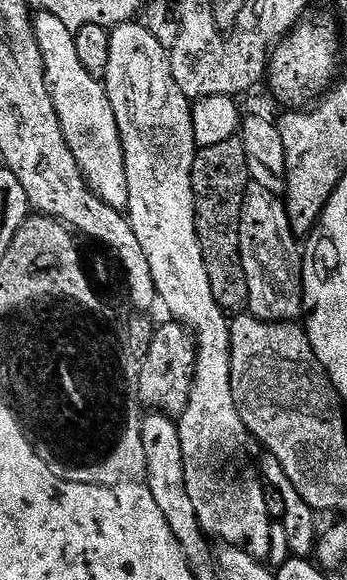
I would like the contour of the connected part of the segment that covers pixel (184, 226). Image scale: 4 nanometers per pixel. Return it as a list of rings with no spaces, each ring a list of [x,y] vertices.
[[[135,21],[125,22],[124,25],[114,26],[110,30],[111,38],[109,39],[109,67],[105,78],[105,88],[107,90],[107,98],[115,112],[117,119],[117,127],[121,135],[121,143],[125,151],[125,173],[127,182],[129,183],[129,203],[126,207],[126,214],[129,216],[131,226],[133,227],[133,235],[137,235],[137,243],[141,243],[141,251],[145,251],[145,259],[149,259],[149,271],[153,271],[153,283],[155,284],[155,292],[161,305],[171,312],[170,316],[178,321],[180,325],[187,326],[192,333],[195,334],[195,350],[197,351],[197,367],[195,368],[195,378],[193,379],[193,391],[189,395],[189,407],[185,407],[183,414],[177,419],[179,426],[179,434],[181,435],[181,455],[185,459],[185,487],[189,487],[189,499],[193,499],[193,507],[197,507],[197,519],[201,523],[203,532],[208,538],[215,537],[227,547],[243,549],[250,557],[255,557],[258,561],[266,562],[271,555],[271,527],[273,519],[269,515],[269,507],[265,507],[265,485],[262,480],[251,469],[246,469],[243,466],[243,452],[247,449],[247,441],[249,442],[249,434],[245,423],[241,419],[241,411],[237,411],[237,403],[233,399],[233,379],[231,378],[231,326],[228,314],[224,313],[223,308],[217,303],[217,299],[213,295],[213,287],[209,283],[209,271],[207,264],[203,258],[201,251],[201,243],[197,235],[197,223],[195,222],[195,196],[193,195],[193,179],[191,172],[193,171],[193,163],[195,162],[195,154],[197,146],[195,144],[195,136],[193,135],[193,115],[191,114],[192,102],[181,91],[181,87],[177,87],[177,79],[173,77],[171,70],[171,58],[168,50],[161,47],[161,43],[157,43],[157,39],[153,39],[153,35],[148,31],[146,24],[136,23]]]

